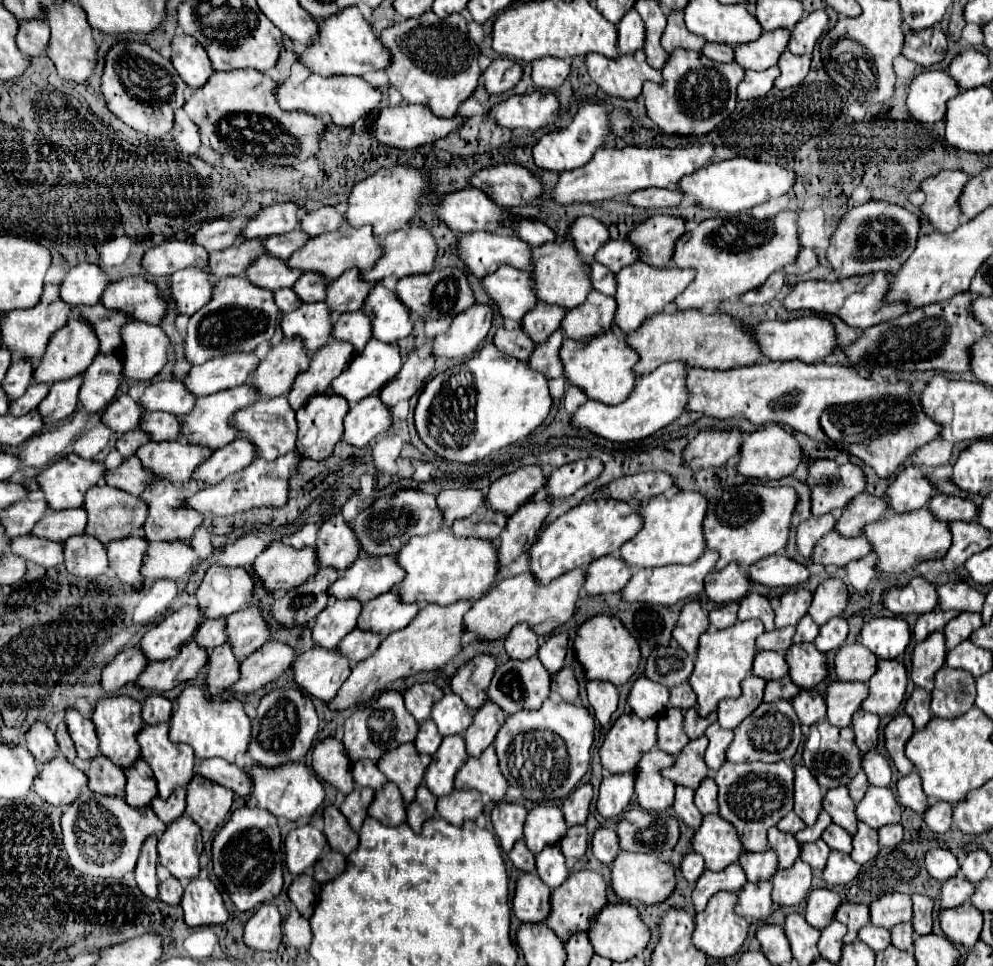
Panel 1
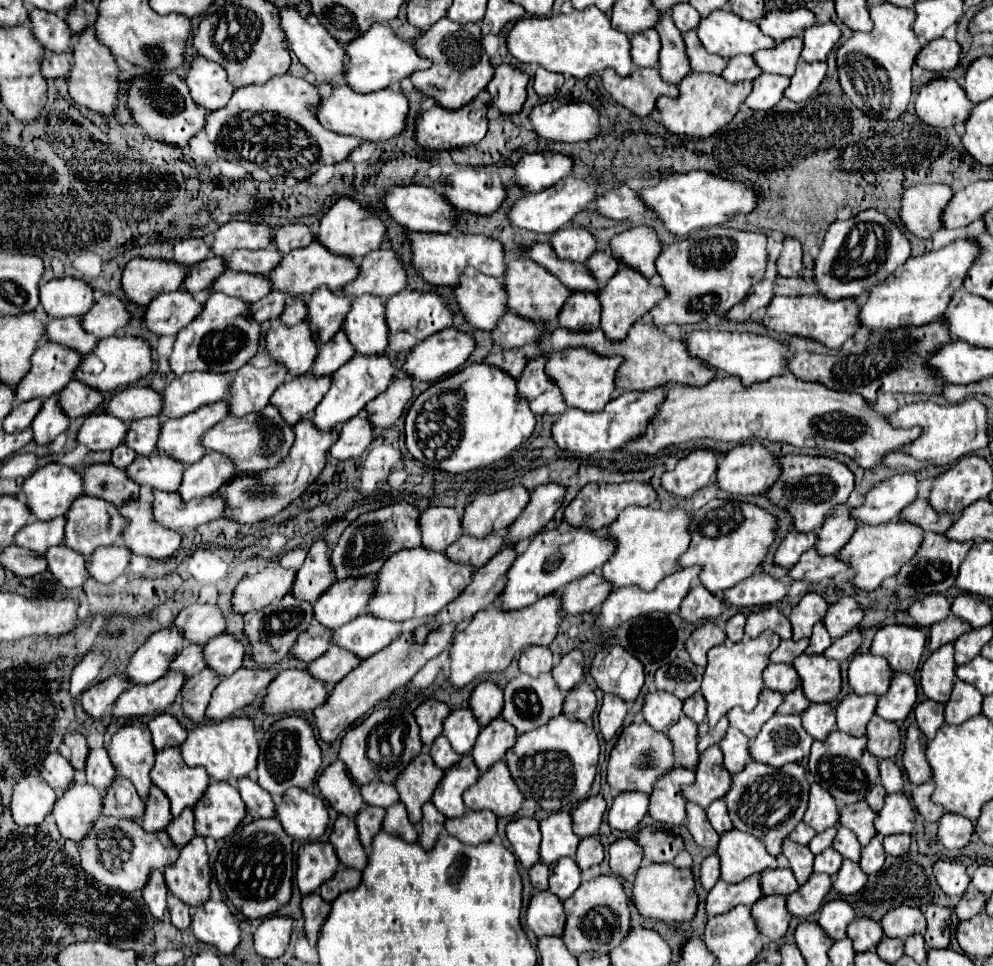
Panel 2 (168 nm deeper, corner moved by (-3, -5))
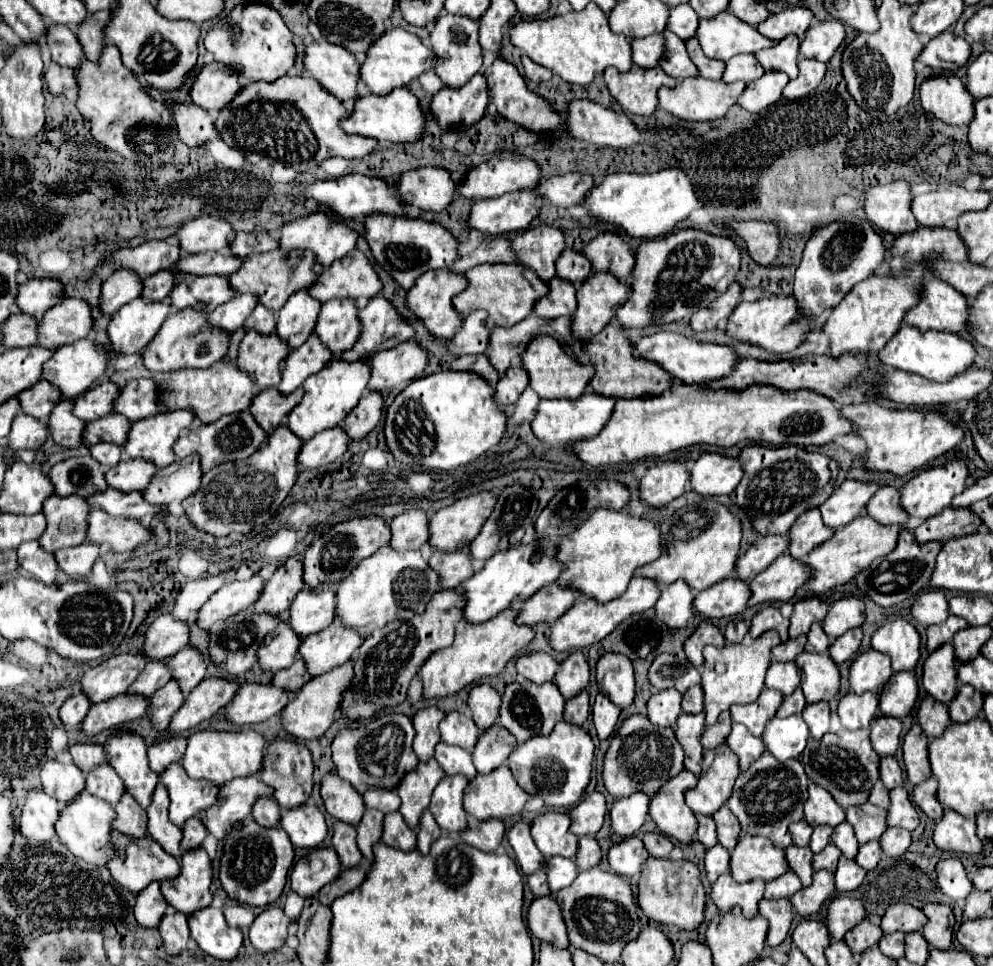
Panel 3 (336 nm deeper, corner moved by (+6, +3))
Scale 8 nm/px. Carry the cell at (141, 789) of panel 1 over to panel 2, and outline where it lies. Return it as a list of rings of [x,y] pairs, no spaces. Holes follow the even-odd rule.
[[[152,786],[150,798],[146,800],[146,816],[144,816],[142,828],[146,832],[160,832],[160,830],[166,830],[170,822],[172,822],[170,802],[166,800],[166,794],[160,788]]]

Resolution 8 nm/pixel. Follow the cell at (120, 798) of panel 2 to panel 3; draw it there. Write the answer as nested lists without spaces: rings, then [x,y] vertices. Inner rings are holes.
[[[125,792],[125,796],[121,796],[121,804],[115,806],[115,820],[113,820],[115,830],[139,838],[139,836],[147,836],[145,824],[147,824],[145,810],[133,800],[133,796]]]

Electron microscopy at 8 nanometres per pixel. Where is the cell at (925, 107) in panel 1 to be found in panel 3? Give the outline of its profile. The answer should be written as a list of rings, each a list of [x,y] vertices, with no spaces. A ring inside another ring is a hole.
[[[933,76],[921,82],[919,102],[945,124],[967,126],[973,118],[973,96],[957,76]]]

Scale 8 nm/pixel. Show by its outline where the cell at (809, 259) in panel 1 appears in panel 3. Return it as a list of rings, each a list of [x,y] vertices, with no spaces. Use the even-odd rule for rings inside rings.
[[[729,222],[729,228],[737,232],[749,250],[749,256],[761,264],[771,266],[781,250],[781,236],[777,222]]]

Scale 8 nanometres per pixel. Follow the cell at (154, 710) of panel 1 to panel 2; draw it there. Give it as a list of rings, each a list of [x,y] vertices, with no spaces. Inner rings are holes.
[[[158,714],[150,724],[148,724],[150,732],[152,732],[152,742],[156,752],[164,750],[168,746],[180,750],[182,740],[186,740],[186,730],[178,724],[178,720],[170,714]]]

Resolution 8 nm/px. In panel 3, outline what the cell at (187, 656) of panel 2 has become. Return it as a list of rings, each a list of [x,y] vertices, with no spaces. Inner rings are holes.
[[[149,660],[127,692],[153,696],[153,692],[157,692],[163,684],[167,684],[173,678],[173,672],[167,668],[167,662],[169,660]]]

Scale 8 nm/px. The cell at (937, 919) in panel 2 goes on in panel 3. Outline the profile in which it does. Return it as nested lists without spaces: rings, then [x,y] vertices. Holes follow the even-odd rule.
[[[925,904],[923,912],[929,918],[923,928],[923,936],[929,942],[929,946],[939,948],[939,950],[949,948],[951,938],[953,938],[953,926],[955,926],[955,916],[953,916],[951,906]]]

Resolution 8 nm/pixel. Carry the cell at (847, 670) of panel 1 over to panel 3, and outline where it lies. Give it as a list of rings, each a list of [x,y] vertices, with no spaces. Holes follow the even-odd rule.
[[[867,650],[857,654],[849,668],[849,686],[853,692],[881,692],[889,676],[893,674],[889,656],[877,650]]]

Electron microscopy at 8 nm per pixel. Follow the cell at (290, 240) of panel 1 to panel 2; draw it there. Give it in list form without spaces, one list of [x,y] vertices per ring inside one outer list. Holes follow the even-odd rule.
[[[264,248],[264,250],[238,250],[230,256],[224,258],[224,266],[236,272],[250,272],[256,276],[268,276],[274,270],[274,264],[278,264],[282,256],[274,252],[274,248]]]

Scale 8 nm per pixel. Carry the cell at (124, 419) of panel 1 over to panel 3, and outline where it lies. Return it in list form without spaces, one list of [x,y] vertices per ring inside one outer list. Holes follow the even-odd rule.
[[[63,398],[57,408],[51,412],[49,428],[53,434],[53,440],[63,448],[79,448],[83,446],[83,434],[87,428],[87,422],[73,416],[73,402]]]

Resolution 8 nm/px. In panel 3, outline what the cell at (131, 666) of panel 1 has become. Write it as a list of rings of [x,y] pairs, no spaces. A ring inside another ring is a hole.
[[[77,692],[77,694],[69,696],[59,710],[63,726],[65,728],[77,728],[83,722],[83,718],[87,716],[89,708],[91,708],[91,704],[89,704],[89,700],[85,700],[83,692]]]

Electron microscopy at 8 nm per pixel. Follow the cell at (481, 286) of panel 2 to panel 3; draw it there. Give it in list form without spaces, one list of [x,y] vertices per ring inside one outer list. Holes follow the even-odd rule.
[[[429,270],[423,276],[419,276],[415,286],[407,292],[407,304],[413,308],[415,316],[425,322],[429,332],[435,338],[443,340],[443,338],[453,336],[457,328],[461,328],[463,318],[453,308],[453,294],[457,296],[457,292],[463,292],[463,290],[465,290],[465,274],[459,274],[453,270]]]

